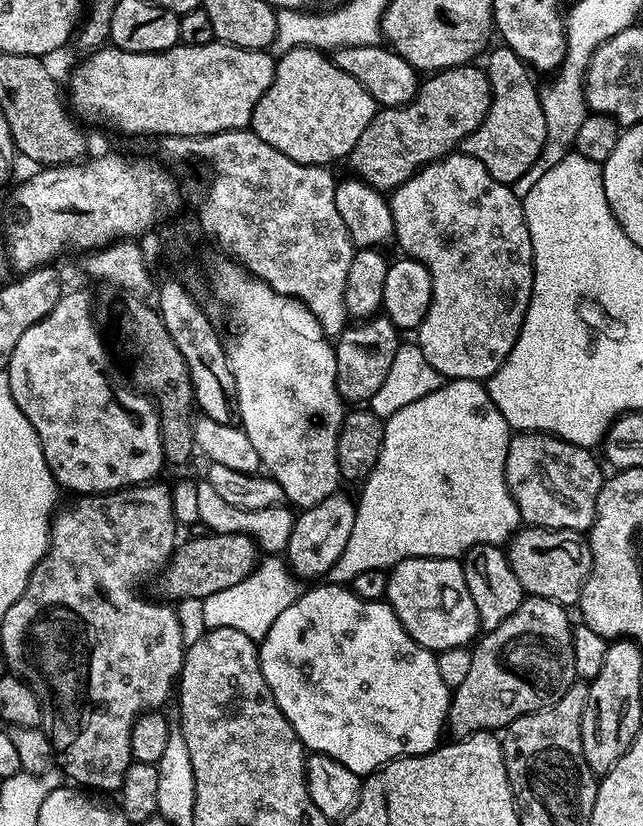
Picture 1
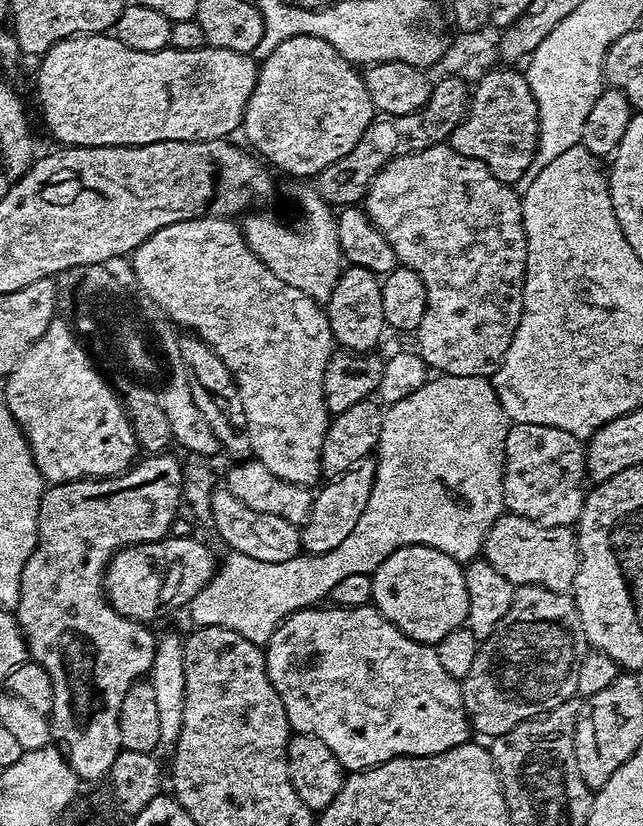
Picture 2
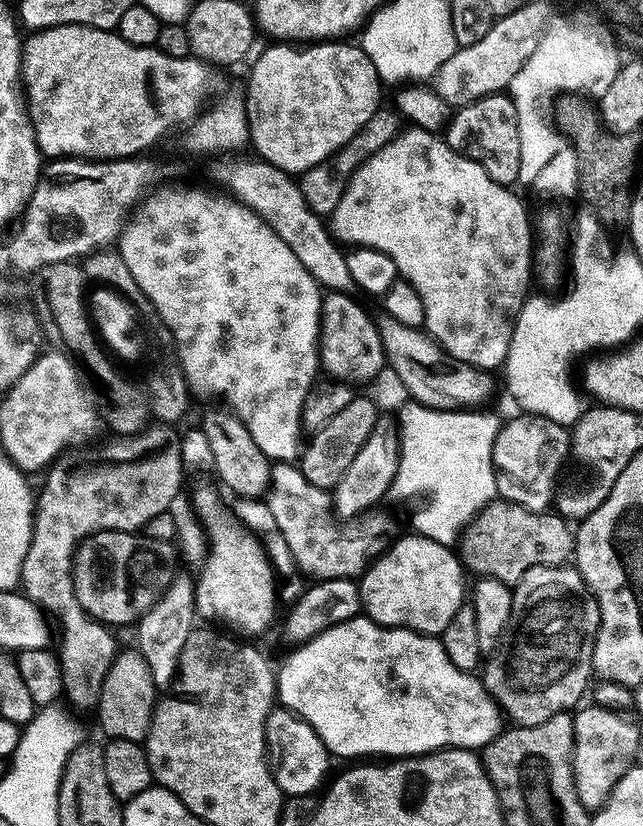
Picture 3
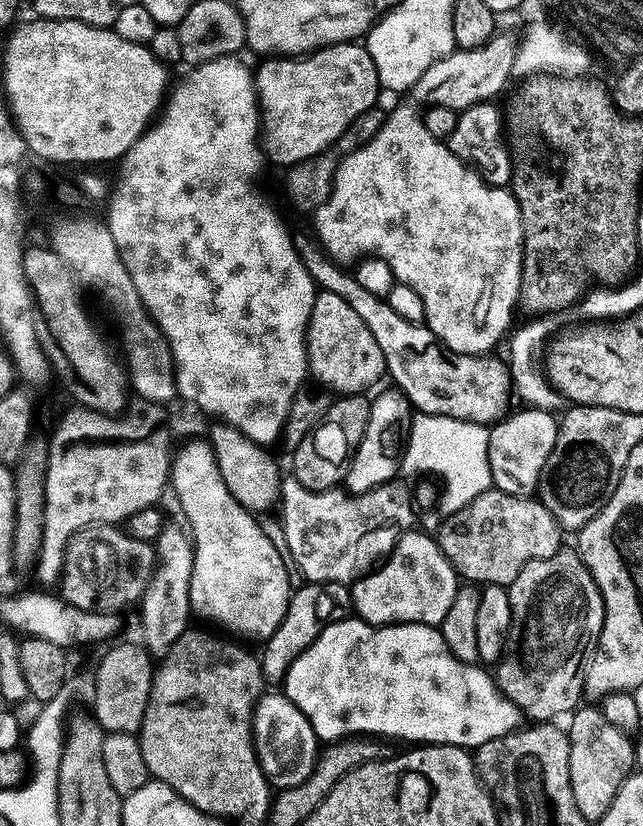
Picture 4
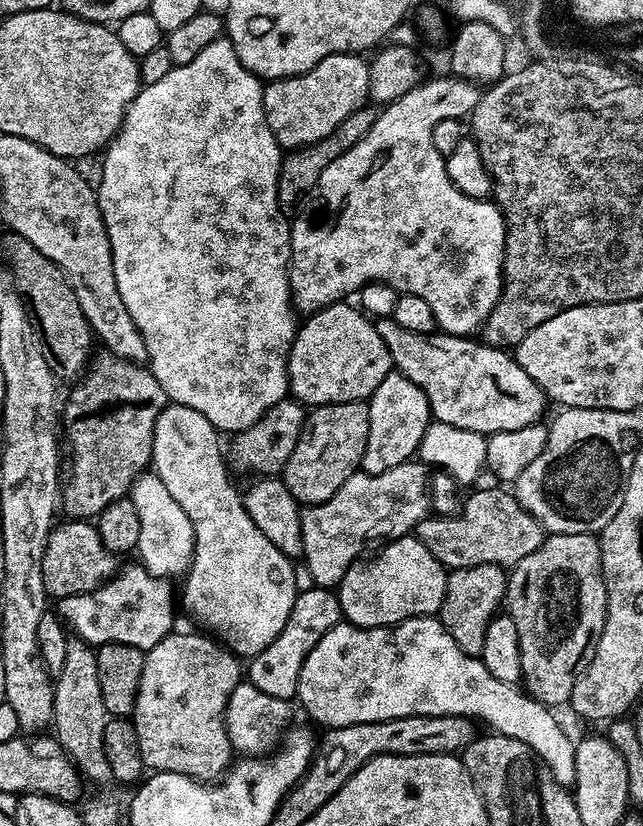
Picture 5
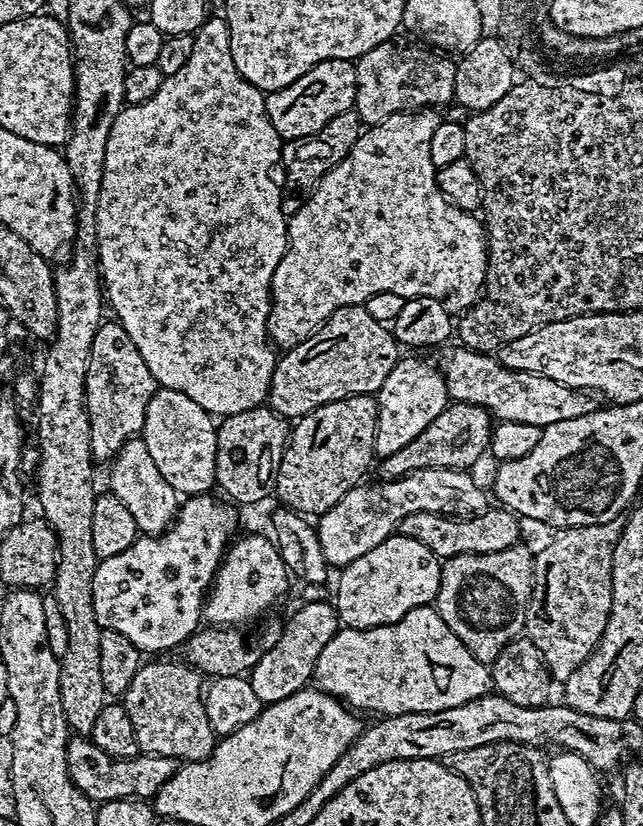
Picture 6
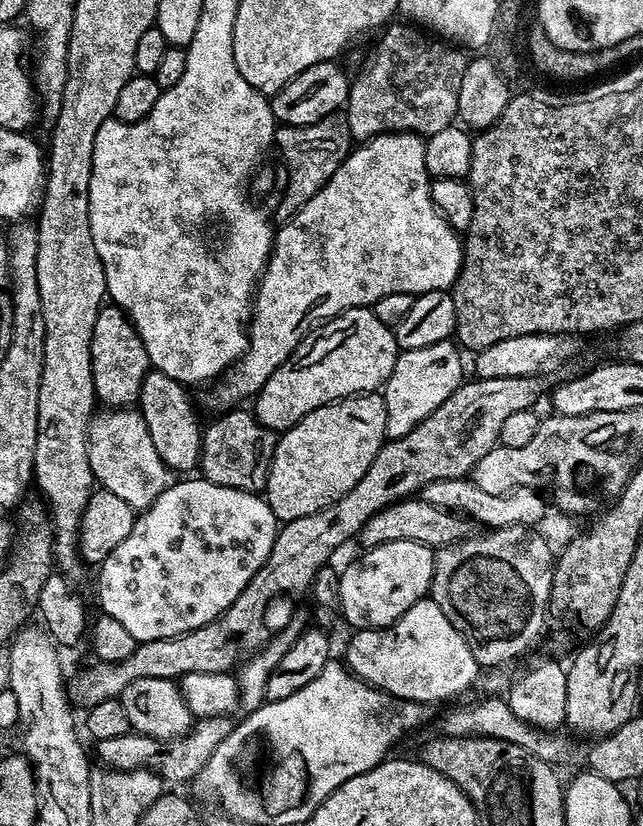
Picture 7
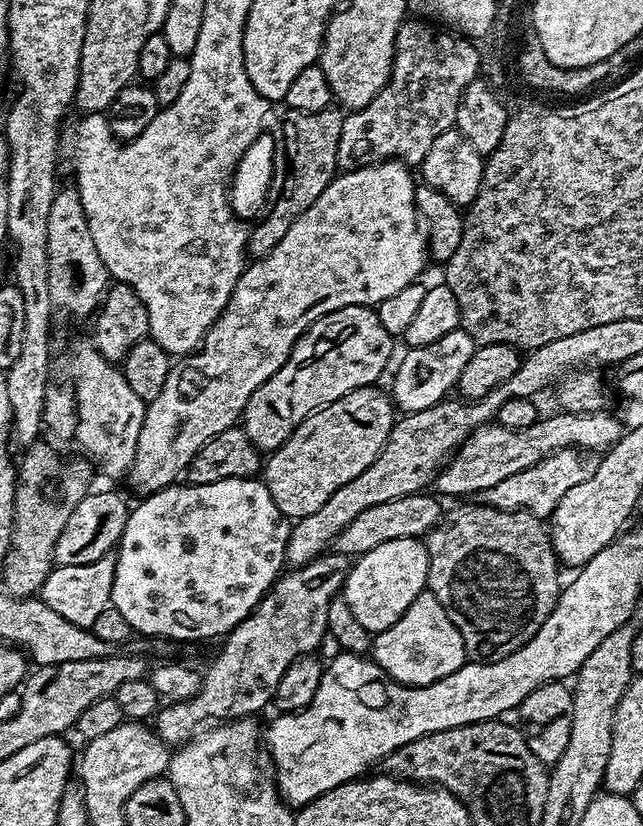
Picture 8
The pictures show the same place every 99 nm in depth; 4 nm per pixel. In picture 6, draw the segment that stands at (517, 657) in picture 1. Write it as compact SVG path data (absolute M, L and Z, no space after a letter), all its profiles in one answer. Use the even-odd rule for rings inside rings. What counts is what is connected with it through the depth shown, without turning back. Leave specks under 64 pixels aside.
M617 518L602 522L598 526L574 526L561 528L556 536L541 552L537 551L532 566L532 597L528 600L524 632L527 639L538 646L538 654L548 667L553 681L563 682L590 658L606 630L606 622L612 609L612 567L614 566L614 548L624 529L624 520Z

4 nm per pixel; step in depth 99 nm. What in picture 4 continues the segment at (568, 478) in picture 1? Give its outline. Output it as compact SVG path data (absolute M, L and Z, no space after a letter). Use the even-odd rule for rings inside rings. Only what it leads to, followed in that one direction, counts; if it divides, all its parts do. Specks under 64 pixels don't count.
M522 408L521 412L513 411L488 428L488 461L495 487L506 494L531 497L546 458L550 458L550 450L554 450L560 426L557 417L547 408Z

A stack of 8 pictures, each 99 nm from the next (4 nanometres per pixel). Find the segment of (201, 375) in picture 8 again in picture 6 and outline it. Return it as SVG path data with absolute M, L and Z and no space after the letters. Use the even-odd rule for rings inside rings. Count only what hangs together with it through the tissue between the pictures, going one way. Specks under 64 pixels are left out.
M422 108L419 112L399 112L390 114L382 122L365 127L360 136L354 142L350 154L338 162L322 179L315 188L311 189L308 201L297 210L296 213L287 217L288 221L288 249L278 262L278 270L274 270L272 279L272 305L268 315L268 339L272 341L277 349L287 350L298 346L311 332L321 328L339 308L349 308L355 304L363 305L374 294L398 294L405 300L412 300L416 296L422 298L438 298L444 301L446 310L453 314L467 312L480 298L484 291L484 279L486 278L486 266L488 265L488 238L484 234L484 226L479 215L464 212L456 208L438 190L436 181L436 170L434 162L430 162L430 137L434 130L442 123L439 111L431 108Z

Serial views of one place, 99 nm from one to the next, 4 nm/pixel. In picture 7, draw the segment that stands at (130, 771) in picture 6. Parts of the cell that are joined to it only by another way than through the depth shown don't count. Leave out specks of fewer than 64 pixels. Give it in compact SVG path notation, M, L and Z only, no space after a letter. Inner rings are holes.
M215 716L205 720L196 720L192 729L176 740L155 740L143 736L140 732L130 731L122 734L122 738L106 738L95 741L96 756L99 763L106 768L114 768L118 772L129 772L146 768L155 772L161 780L172 784L184 784L195 781L196 775L203 770L206 762L210 762L210 754L218 750L218 742L226 738L234 727L228 716Z

